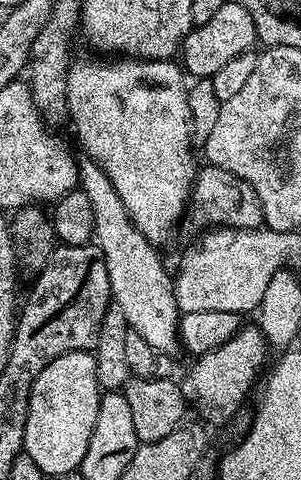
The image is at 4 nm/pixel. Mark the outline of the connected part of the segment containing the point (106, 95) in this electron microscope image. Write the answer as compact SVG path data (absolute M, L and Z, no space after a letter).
M128 56L118 57L116 60L109 60L113 62L77 62L74 61L72 65L69 67L69 75L65 77L65 105L67 107L67 114L70 114L73 117L73 122L77 125L77 138L79 141L85 145L84 153L88 155L88 157L92 158L93 161L97 162L106 172L109 179L113 181L113 187L115 188L115 192L119 192L119 196L123 200L123 204L127 208L127 212L129 213L129 219L137 225L141 231L143 232L143 236L148 238L150 242L154 244L160 244L161 241L164 240L165 237L168 236L169 233L173 230L173 225L176 224L177 221L181 218L181 213L184 212L185 206L187 210L187 203L191 198L191 191L193 189L193 180L197 177L198 167L196 165L193 166L193 148L195 148L195 141L193 136L193 118L191 114L190 105L188 103L188 89L186 79L183 77L183 70L180 65L176 61L173 60L162 60L160 58L130 58Z

